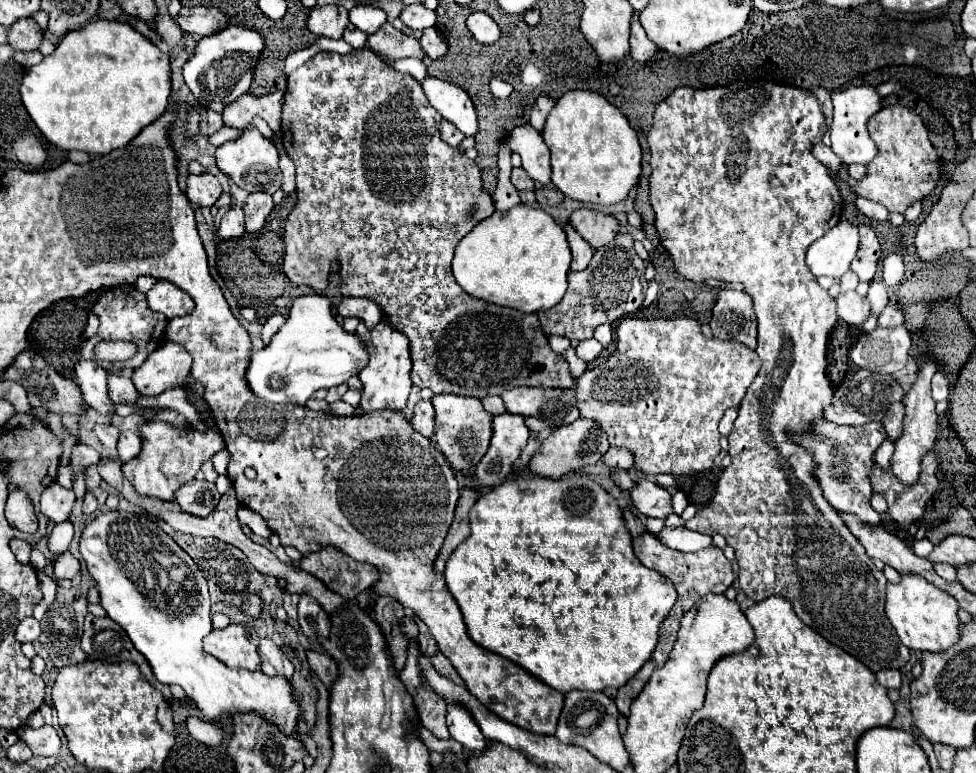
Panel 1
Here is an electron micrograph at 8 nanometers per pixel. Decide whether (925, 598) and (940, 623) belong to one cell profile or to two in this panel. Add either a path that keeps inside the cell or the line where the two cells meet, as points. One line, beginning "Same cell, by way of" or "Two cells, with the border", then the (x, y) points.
Same cell, by way of (920, 608)

